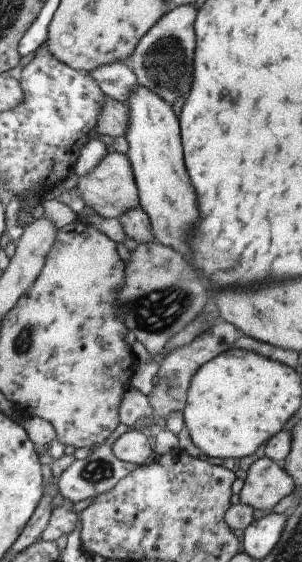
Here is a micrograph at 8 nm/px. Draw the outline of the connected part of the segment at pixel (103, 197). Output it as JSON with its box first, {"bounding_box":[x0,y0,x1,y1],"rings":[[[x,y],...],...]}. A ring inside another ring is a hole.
{"bounding_box":[76,153,139,219],"rings":[[[108,153],[100,165],[86,177],[79,177],[76,186],[86,205],[104,219],[120,218],[139,208],[139,196],[130,159],[120,153]]]}

